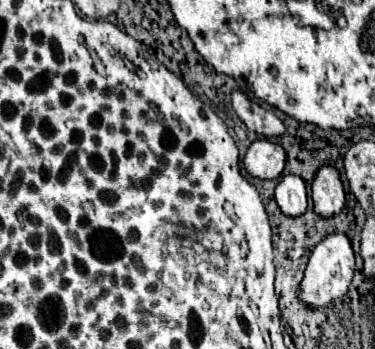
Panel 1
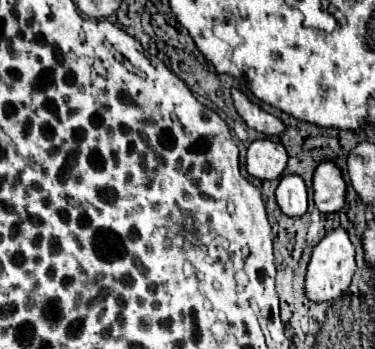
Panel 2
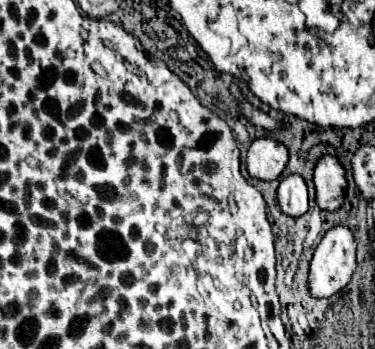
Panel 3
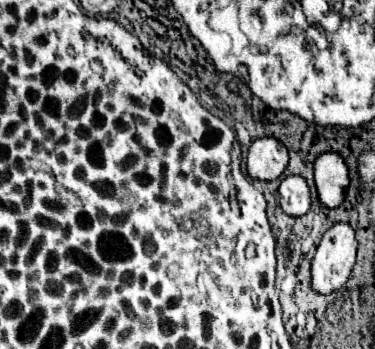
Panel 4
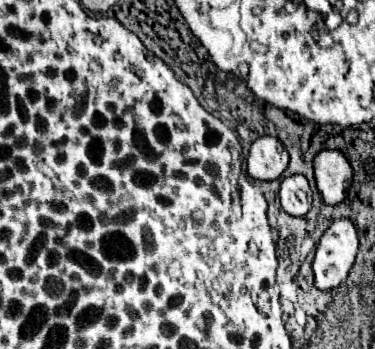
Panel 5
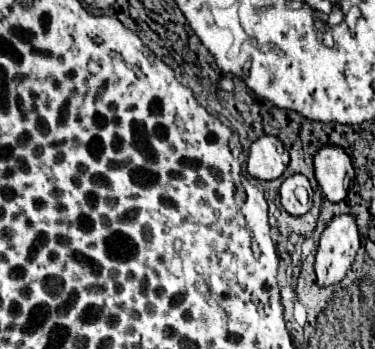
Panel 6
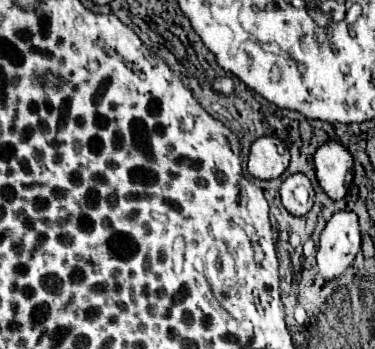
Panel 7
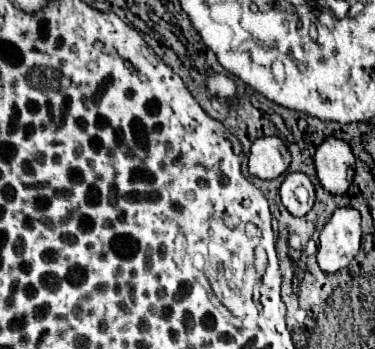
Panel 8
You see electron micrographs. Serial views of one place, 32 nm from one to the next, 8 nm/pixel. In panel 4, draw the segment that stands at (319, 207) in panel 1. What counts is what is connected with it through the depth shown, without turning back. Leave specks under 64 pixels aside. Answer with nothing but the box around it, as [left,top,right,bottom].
[314,152,350,208]

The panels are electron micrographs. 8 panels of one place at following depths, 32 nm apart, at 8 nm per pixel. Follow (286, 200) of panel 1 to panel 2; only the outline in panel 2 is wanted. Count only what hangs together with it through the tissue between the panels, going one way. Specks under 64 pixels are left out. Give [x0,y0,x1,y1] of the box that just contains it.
[276,176,308,216]

